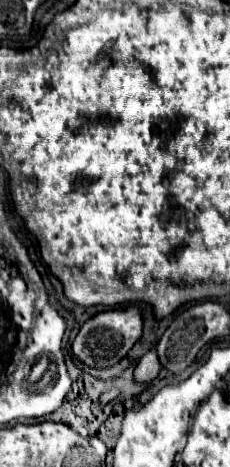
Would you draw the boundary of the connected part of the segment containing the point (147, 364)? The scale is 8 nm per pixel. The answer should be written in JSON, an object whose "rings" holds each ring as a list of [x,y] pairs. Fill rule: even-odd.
{"rings":[[[150,348],[138,362],[136,370],[134,370],[134,376],[138,382],[142,384],[148,384],[152,382],[160,372],[160,360],[158,360],[158,354],[156,354],[156,348]]]}

